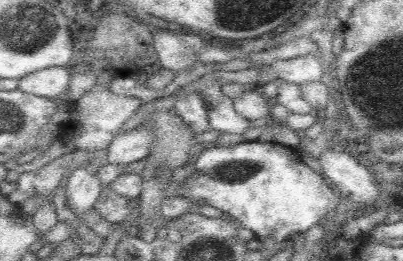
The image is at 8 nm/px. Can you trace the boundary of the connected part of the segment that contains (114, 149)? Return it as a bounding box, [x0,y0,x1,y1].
[105,126,155,165]

